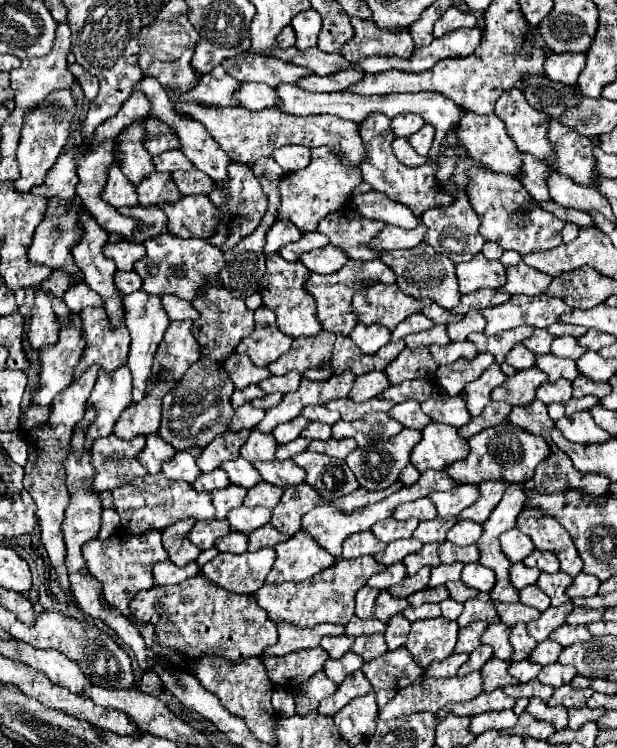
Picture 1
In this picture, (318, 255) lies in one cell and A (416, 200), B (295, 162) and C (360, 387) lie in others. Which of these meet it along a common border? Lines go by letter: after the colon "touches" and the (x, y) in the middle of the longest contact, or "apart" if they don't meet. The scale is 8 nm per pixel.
A: apart
B: apart
C: apart

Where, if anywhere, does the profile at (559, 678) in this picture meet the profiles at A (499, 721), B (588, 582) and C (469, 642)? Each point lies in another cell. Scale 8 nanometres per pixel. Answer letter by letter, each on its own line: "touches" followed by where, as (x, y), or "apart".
A: apart
B: apart
C: apart

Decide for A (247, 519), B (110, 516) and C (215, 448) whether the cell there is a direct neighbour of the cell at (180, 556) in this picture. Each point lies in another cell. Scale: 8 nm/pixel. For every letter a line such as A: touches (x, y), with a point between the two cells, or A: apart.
A: apart
B: apart
C: apart

